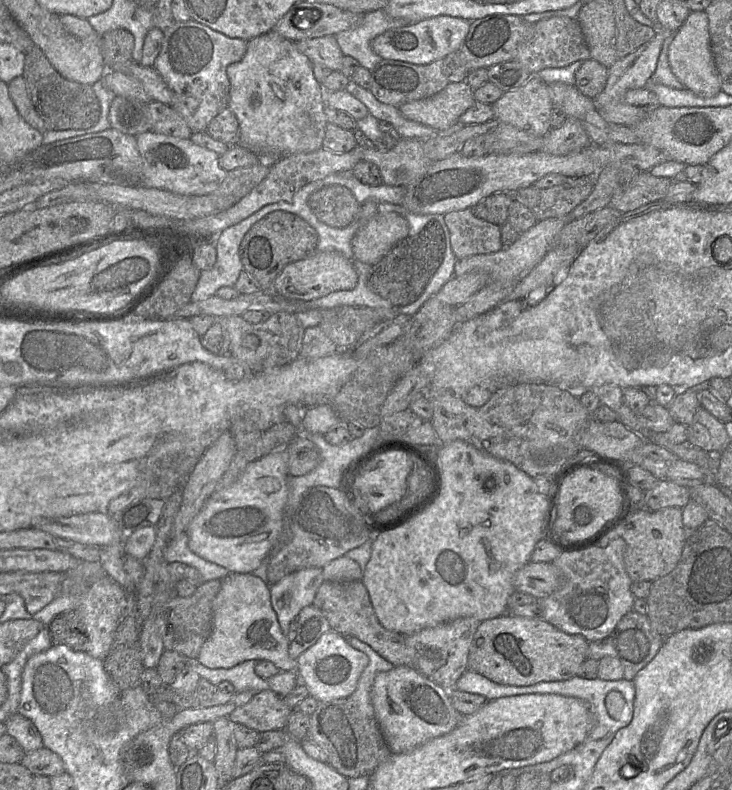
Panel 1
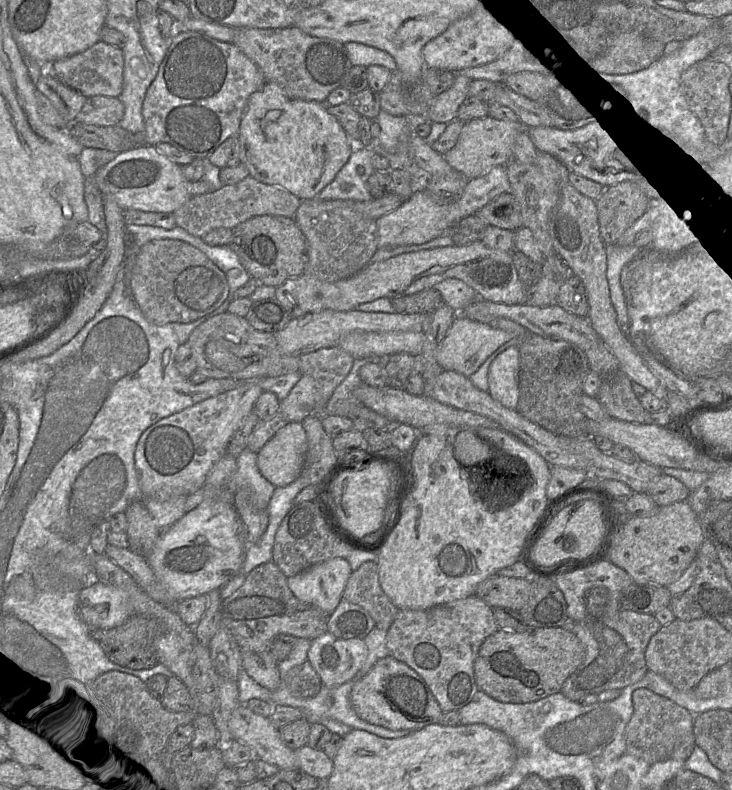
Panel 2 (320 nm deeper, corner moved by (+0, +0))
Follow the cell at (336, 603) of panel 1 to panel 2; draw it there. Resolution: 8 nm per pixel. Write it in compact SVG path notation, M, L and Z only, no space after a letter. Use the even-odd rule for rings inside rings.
M366 561L352 571L343 591L343 599L364 608L375 622L375 627L388 630L399 609L390 601L380 586L376 561Z

